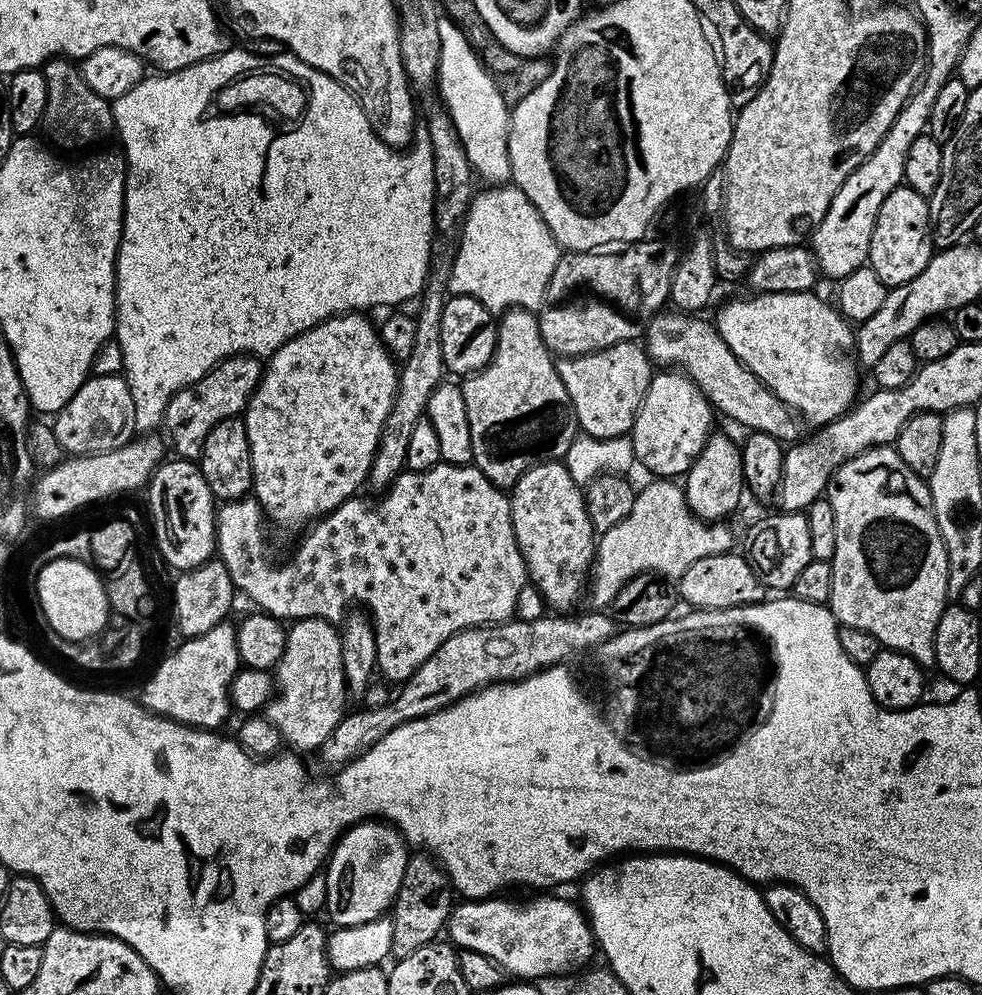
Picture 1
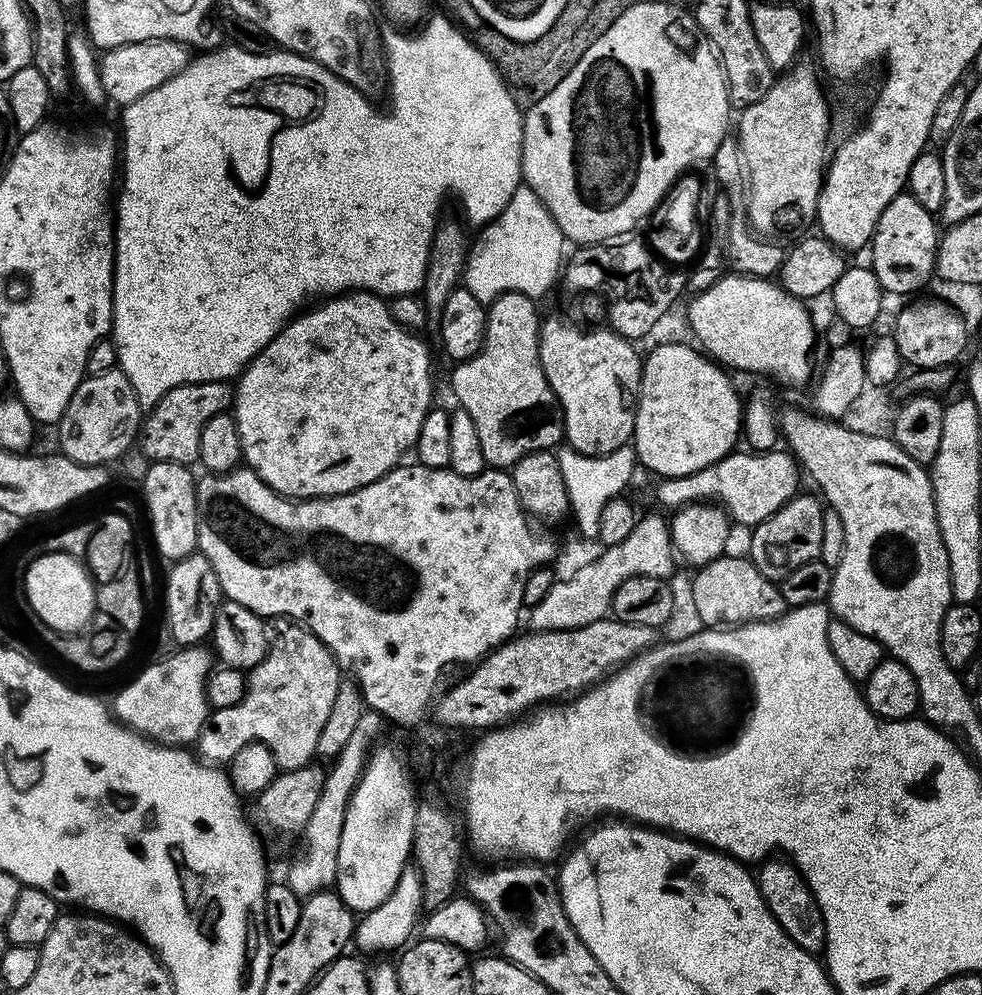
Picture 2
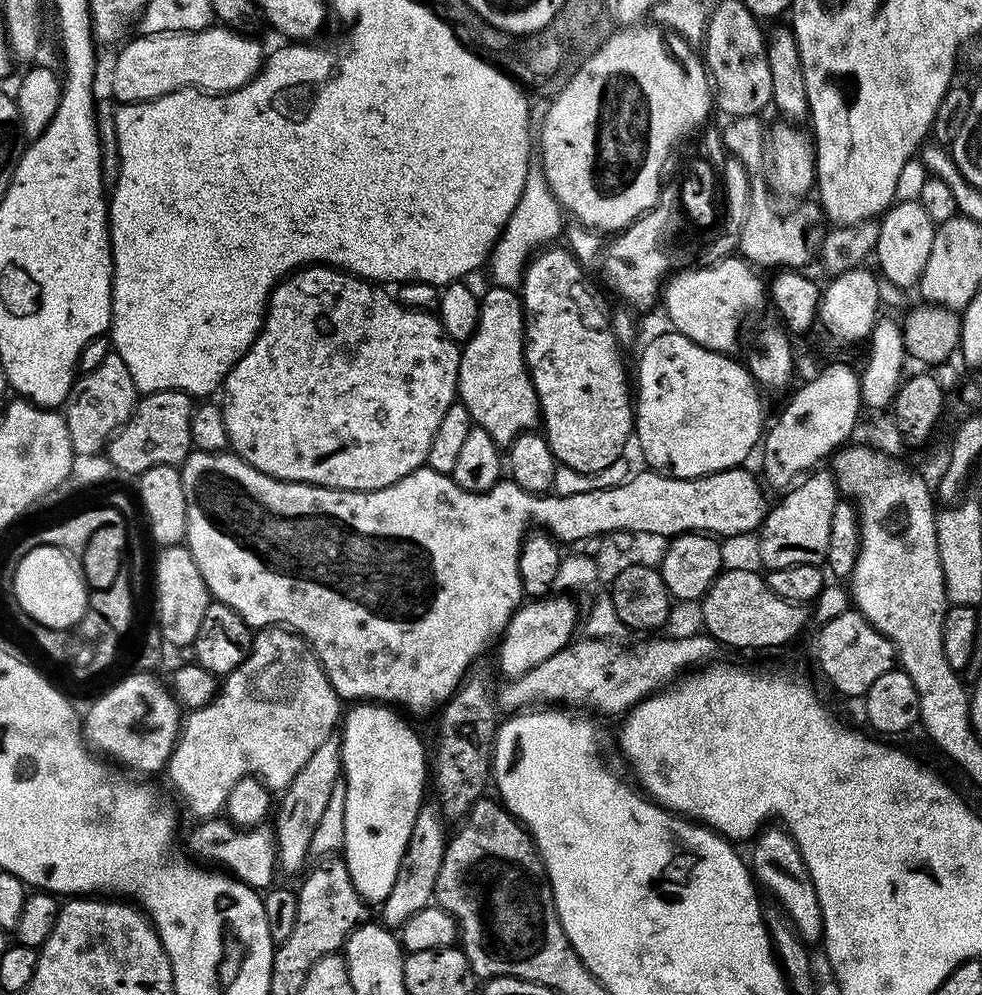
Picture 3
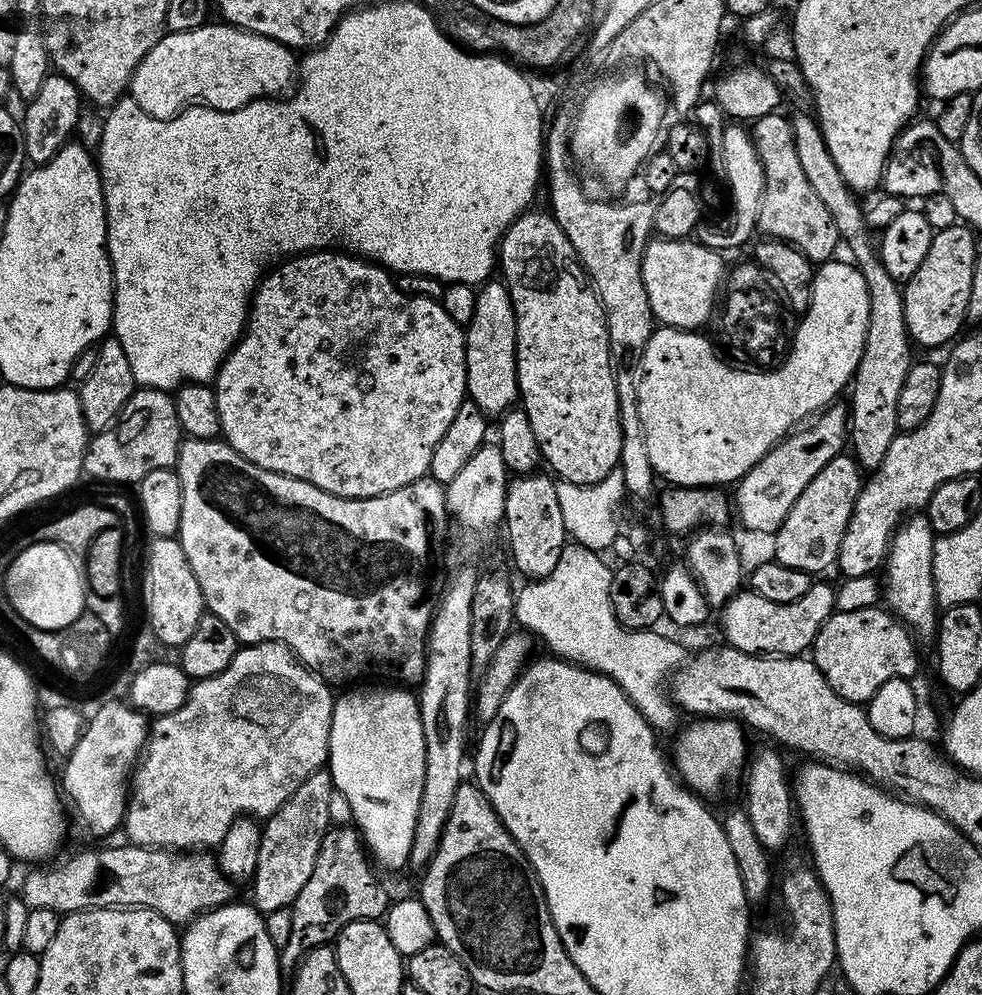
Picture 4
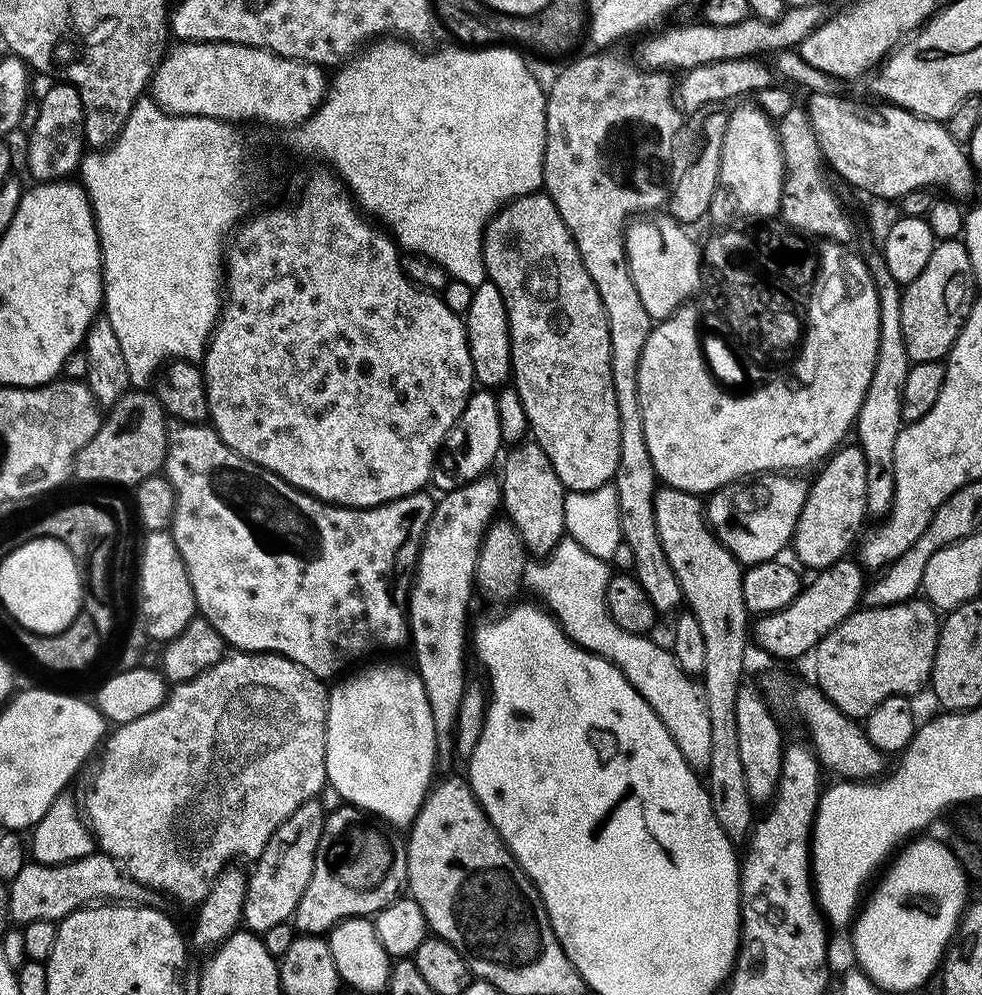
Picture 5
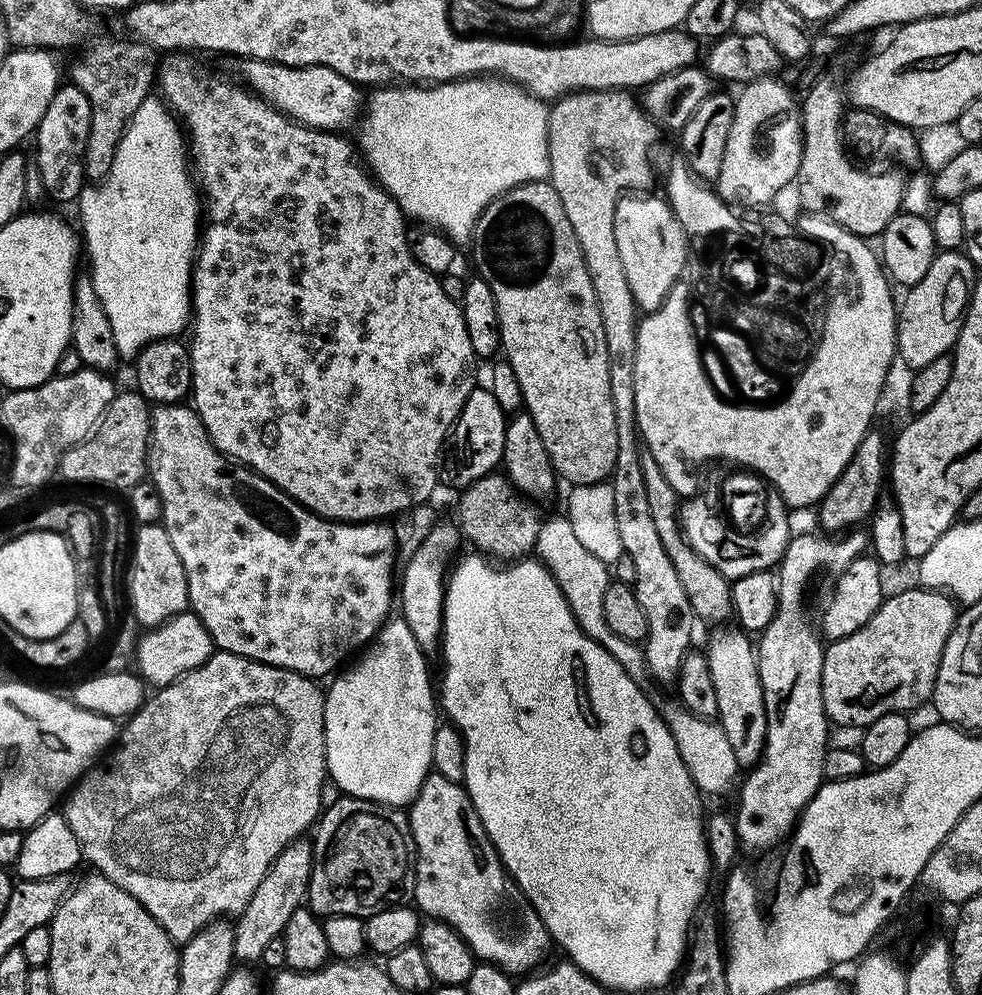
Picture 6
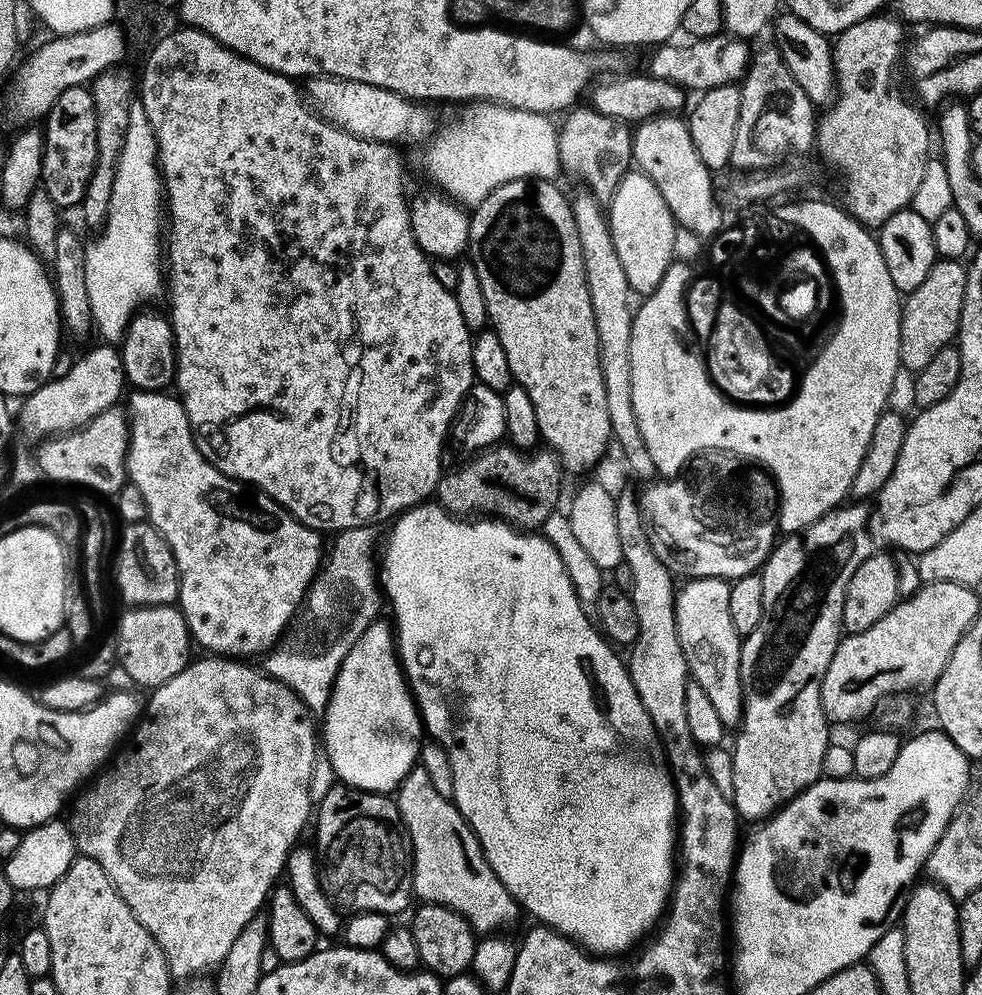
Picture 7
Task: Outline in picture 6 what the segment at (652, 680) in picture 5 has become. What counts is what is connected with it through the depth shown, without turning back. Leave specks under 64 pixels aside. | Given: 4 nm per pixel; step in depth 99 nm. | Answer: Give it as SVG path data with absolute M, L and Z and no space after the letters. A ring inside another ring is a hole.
M567 515L552 516L549 520L547 517L541 523L534 556L548 567L554 582L558 582L580 629L605 648L614 658L614 662L618 662L618 666L622 666L622 670L630 674L630 678L637 682L643 681L648 676L643 647L635 640L618 638L618 634L614 634L614 630L610 630L610 625L606 623L606 614L602 614L602 598L606 586L610 583L609 565L599 561L581 545L581 540L578 539ZM683 706L675 707L666 712L668 729L696 788L705 797L720 796L723 792L730 791L732 783L733 788L737 783L738 765L734 758L734 749L730 747L730 738L726 738L726 730L722 730L722 726L715 719L707 720L688 712Z

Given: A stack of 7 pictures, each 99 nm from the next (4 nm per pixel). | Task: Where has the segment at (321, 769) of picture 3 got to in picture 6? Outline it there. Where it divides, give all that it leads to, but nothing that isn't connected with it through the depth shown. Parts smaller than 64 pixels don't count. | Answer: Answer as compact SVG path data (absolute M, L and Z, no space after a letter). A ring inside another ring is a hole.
M301 838L290 842L278 854L258 890L254 890L254 898L246 902L246 906L235 917L234 954L236 960L245 960L248 964L256 964L262 958L262 950L267 944L274 942L274 938L283 936L286 922L290 922L290 914L298 910L308 895L308 883L312 877L312 840Z

